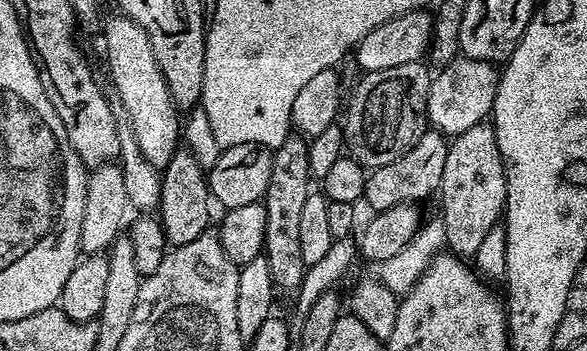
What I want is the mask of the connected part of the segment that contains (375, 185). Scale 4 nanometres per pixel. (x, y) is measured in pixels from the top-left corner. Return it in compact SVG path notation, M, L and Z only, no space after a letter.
M437 130L423 131L407 152L396 162L388 162L388 166L373 169L366 178L366 194L364 204L370 207L371 213L383 212L397 204L413 204L423 202L430 195L437 193L442 186L444 174L444 158L448 158L450 145L447 137Z

